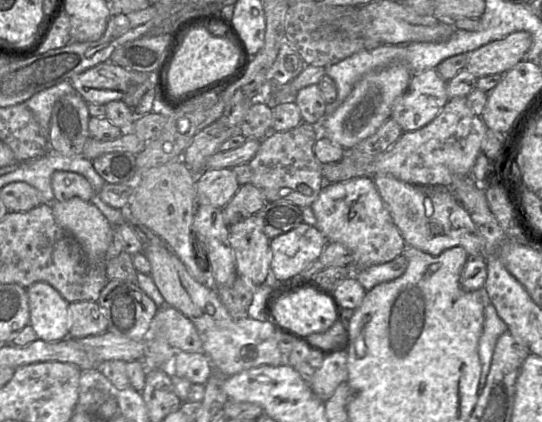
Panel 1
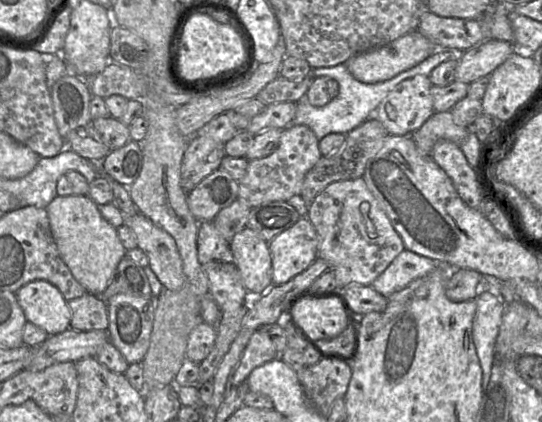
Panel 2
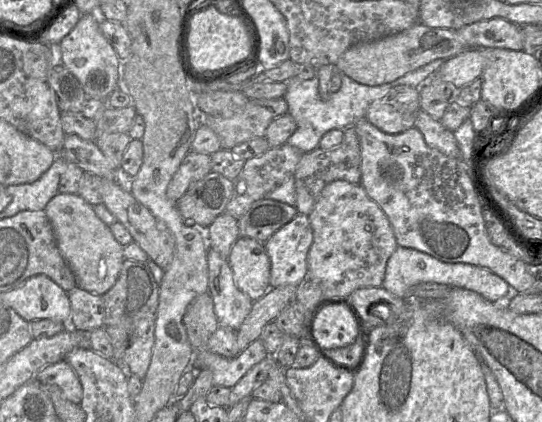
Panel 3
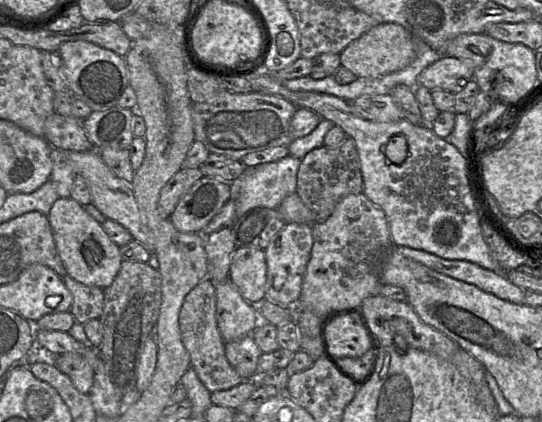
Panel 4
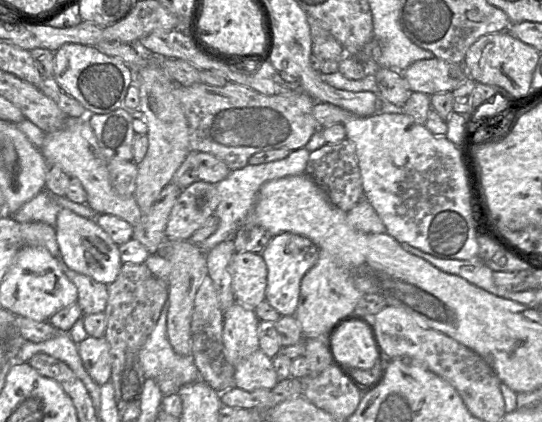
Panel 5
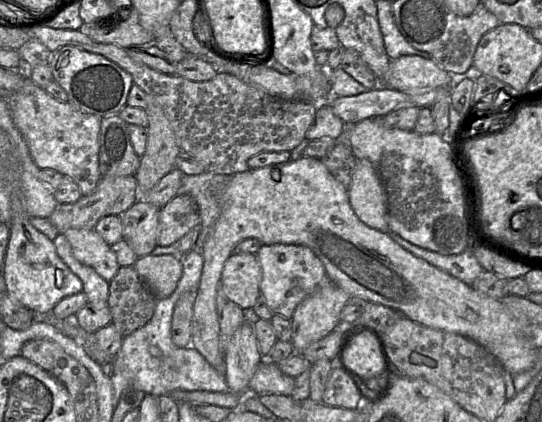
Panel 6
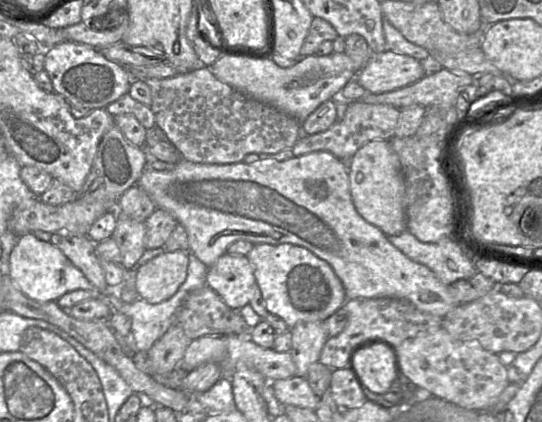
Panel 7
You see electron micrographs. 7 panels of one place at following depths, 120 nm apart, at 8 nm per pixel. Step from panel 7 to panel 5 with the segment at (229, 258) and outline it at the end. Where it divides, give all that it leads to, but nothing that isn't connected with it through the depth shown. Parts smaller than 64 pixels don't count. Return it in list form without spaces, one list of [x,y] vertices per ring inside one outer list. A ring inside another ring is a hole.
[[[235,252],[230,273],[237,302],[254,310],[266,300],[267,266],[261,253]]]

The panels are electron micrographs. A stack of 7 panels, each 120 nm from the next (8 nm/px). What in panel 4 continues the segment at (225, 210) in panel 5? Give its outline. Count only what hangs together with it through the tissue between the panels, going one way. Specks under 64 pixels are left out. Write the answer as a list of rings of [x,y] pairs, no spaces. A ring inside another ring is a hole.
[[[287,155],[277,161],[245,167],[243,173],[230,183],[230,199],[235,202],[236,218],[243,216],[247,211],[257,207],[277,209],[286,196],[295,193],[297,171],[300,163],[301,159]]]

